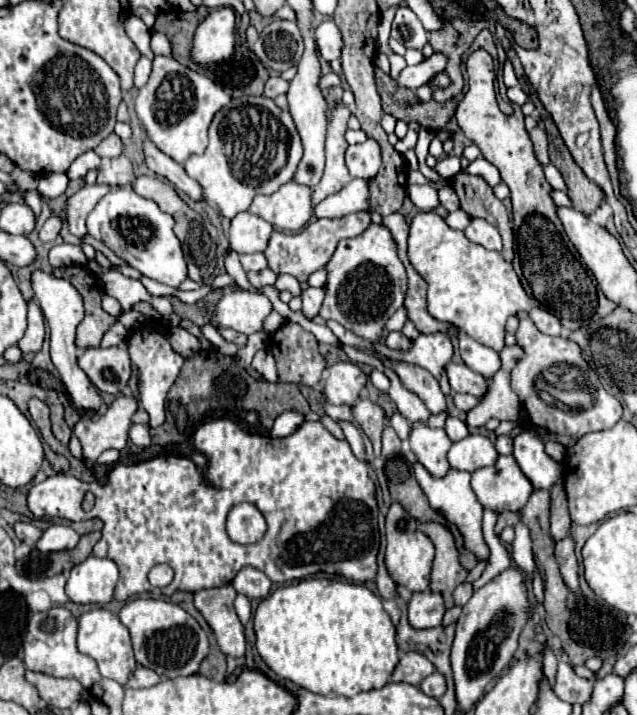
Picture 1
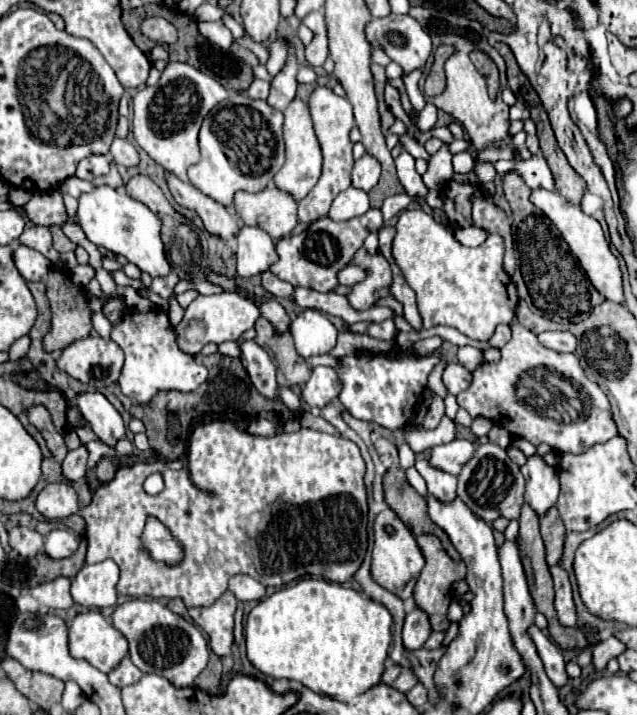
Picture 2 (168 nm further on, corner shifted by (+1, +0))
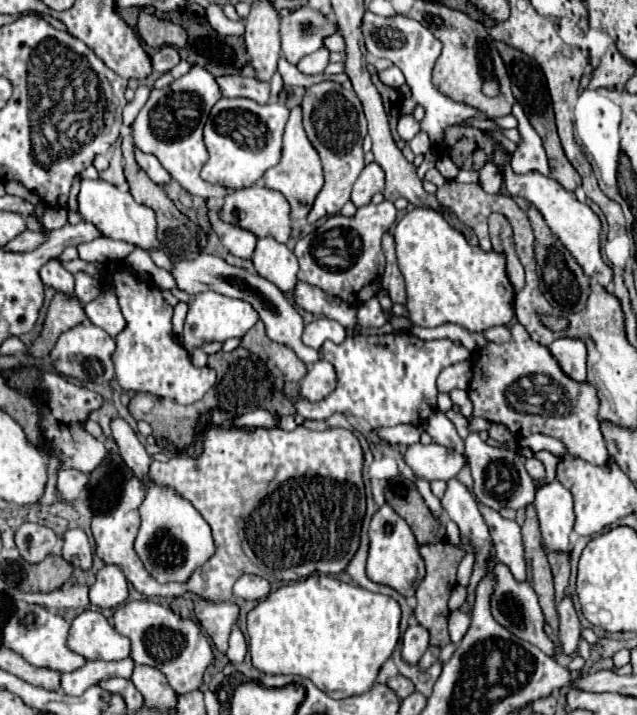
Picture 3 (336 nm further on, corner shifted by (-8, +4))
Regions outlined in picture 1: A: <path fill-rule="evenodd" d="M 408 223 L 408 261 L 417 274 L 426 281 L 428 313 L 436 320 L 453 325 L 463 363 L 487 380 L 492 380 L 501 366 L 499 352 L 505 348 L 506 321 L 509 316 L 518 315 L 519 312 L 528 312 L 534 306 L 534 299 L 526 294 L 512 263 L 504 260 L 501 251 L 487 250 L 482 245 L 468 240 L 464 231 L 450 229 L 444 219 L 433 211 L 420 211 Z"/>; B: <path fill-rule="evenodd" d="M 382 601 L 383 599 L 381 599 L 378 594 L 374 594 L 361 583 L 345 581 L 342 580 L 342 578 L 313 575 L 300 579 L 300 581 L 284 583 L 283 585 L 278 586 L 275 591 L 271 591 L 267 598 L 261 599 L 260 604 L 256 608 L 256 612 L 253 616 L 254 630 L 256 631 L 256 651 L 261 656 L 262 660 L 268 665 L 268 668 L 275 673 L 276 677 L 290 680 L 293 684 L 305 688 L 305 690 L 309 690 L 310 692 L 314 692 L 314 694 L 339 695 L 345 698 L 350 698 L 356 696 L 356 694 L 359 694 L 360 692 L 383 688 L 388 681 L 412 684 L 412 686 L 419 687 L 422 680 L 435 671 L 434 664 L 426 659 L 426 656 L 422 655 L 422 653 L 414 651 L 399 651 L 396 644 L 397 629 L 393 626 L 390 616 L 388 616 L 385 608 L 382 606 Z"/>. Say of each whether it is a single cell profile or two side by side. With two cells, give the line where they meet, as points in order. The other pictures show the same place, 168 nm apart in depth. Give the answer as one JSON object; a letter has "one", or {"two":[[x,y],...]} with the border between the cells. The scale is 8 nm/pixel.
{"A":{"two":[[453,327],[459,327],[467,335],[479,343],[491,347],[498,353]]},"B":{"two":[[401,652],[399,660],[390,674],[391,680]]}}

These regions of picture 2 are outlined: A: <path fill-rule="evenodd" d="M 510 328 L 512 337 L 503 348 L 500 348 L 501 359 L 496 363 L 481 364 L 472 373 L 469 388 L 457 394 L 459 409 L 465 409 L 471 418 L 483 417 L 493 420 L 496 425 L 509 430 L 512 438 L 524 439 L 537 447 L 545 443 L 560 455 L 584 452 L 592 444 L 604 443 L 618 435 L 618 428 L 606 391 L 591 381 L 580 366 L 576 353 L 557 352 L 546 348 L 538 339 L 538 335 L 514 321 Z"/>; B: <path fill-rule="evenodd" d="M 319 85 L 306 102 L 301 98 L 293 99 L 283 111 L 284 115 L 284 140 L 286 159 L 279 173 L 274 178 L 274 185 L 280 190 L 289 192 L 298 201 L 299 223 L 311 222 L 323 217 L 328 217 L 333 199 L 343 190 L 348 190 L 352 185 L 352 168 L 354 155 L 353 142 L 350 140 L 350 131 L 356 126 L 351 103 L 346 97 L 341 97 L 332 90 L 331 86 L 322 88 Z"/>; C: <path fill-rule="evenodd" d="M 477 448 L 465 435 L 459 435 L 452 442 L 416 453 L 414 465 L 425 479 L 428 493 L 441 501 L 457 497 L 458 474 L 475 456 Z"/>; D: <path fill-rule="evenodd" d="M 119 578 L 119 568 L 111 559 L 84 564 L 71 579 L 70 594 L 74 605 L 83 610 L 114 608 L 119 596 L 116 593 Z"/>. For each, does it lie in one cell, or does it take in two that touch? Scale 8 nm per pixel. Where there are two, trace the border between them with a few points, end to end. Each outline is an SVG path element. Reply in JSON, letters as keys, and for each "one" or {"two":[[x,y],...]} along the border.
{"A":"one","B":{"two":[[308,102],[307,105],[313,128],[321,150],[321,173],[311,189],[298,201]]},"C":{"two":[[432,447],[428,460],[436,467],[440,467],[457,477]]},"D":"one"}

